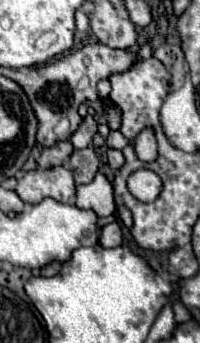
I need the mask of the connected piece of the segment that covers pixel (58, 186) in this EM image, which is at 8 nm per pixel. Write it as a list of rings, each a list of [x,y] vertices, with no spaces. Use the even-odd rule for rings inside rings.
[[[62,166],[52,170],[36,168],[32,172],[26,172],[22,178],[18,178],[16,194],[26,204],[38,204],[44,198],[54,198],[58,202],[70,204],[70,200],[74,200],[76,196],[76,184],[68,168]]]

